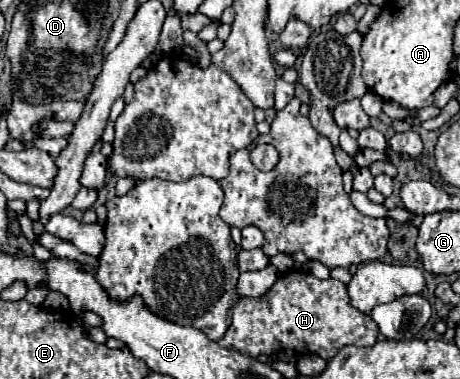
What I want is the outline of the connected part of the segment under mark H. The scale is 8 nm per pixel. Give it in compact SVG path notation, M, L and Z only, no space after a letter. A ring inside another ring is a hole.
M287 271L279 275L263 297L241 297L235 303L233 323L219 343L247 357L261 353L275 355L281 349L293 349L297 353L315 353L329 361L345 345L375 345L378 335L375 321L349 303L347 287L341 281L321 281L307 271Z

